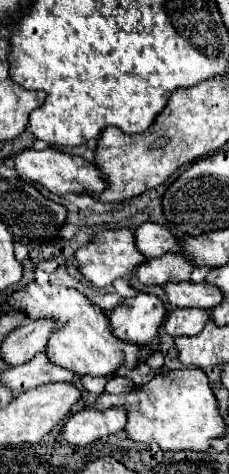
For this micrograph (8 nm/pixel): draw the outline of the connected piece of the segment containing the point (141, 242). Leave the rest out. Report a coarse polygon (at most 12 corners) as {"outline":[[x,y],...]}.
{"outline":[[146,222],[136,246],[150,260],[174,252],[178,242],[166,226]]}

